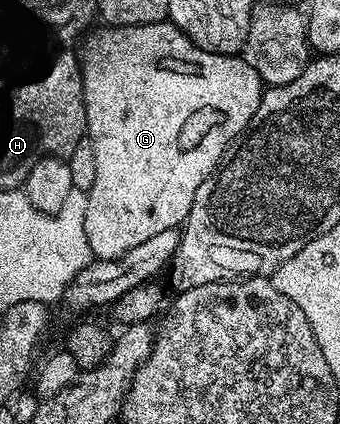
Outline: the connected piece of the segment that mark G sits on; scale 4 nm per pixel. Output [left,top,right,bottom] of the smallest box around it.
[80,23,264,263]

